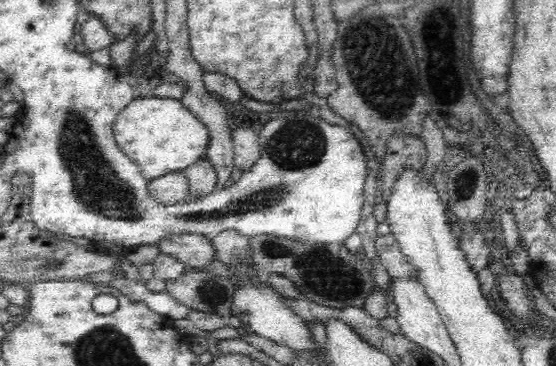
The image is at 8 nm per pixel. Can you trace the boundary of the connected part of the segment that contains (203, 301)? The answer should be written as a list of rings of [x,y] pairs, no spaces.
[[[189,267],[175,278],[166,280],[166,291],[177,302],[188,306],[190,309],[209,311],[224,317],[231,316],[233,284],[229,277],[213,273],[205,267]]]

